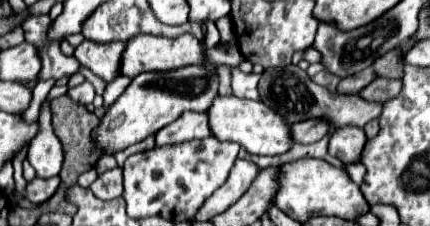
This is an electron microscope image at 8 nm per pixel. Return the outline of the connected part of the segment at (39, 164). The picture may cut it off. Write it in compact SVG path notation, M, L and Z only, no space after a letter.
M43 108L41 110L41 116L39 116L39 132L35 134L35 138L29 144L27 160L35 168L37 176L43 176L43 178L53 178L61 170L63 150L61 150L59 138L53 132L49 108Z

